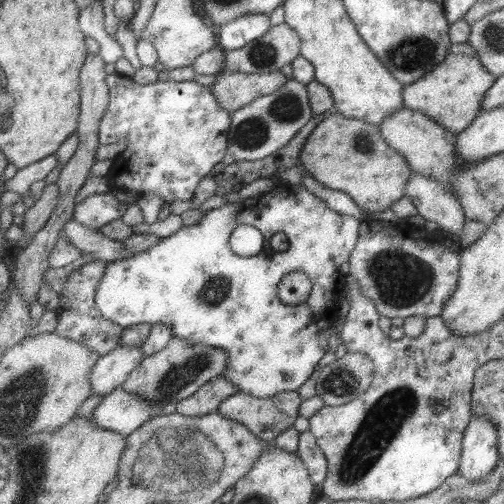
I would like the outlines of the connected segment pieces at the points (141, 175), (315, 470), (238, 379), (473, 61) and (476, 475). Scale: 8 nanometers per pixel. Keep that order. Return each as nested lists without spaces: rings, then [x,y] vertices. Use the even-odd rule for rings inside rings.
[[[115,72],[107,74],[104,82],[108,88],[108,105],[98,124],[98,143],[125,142],[125,150],[112,160],[112,167],[105,175],[111,188],[126,190],[136,196],[156,194],[163,202],[189,200],[198,182],[226,154],[230,113],[217,104],[210,88],[193,80],[173,82],[168,79],[153,84],[137,84],[132,78]]]
[[[308,430],[299,433],[296,455],[305,465],[310,481],[321,484],[326,475],[326,458]]]
[[[281,182],[275,188],[260,194],[259,201],[256,204],[245,206],[241,203],[227,203],[222,207],[210,209],[191,226],[181,225],[179,230],[176,230],[171,236],[160,238],[153,246],[146,248],[145,251],[139,251],[133,253],[130,257],[119,259],[113,262],[109,262],[106,266],[104,276],[101,277],[100,284],[96,286],[96,298],[95,305],[97,310],[104,315],[105,318],[111,322],[117,323],[121,328],[127,328],[133,325],[140,325],[141,323],[153,324],[164,324],[171,329],[172,336],[176,336],[181,340],[190,340],[195,344],[204,344],[205,346],[212,346],[213,348],[220,348],[226,352],[228,359],[225,363],[225,368],[222,372],[222,377],[226,378],[231,384],[237,387],[238,392],[244,392],[249,396],[257,398],[269,398],[274,394],[283,391],[295,391],[301,384],[309,378],[313,368],[317,366],[317,362],[321,360],[321,356],[328,350],[328,338],[334,323],[338,318],[339,305],[343,296],[344,278],[348,275],[348,256],[350,250],[353,250],[358,237],[358,226],[360,220],[357,218],[351,218],[343,214],[337,214],[333,210],[329,210],[327,205],[316,196],[313,196],[303,184],[288,184]],[[244,222],[248,225],[253,225],[258,228],[263,235],[263,248],[253,256],[239,256],[235,254],[228,243],[229,235],[231,231]],[[277,232],[283,232],[287,240],[287,249],[282,252],[271,252],[269,247],[269,238]],[[293,270],[300,270],[304,272],[311,284],[311,293],[307,298],[306,302],[297,305],[283,304],[277,297],[277,283],[283,274],[293,272]]]
[[[451,43],[445,58],[436,67],[429,70],[423,78],[403,85],[402,106],[422,112],[449,132],[457,134],[477,116],[481,99],[495,80],[496,78],[483,68],[477,53],[469,44]]]
[[[484,416],[471,417],[462,434],[457,474],[469,482],[483,480],[497,466],[497,431]]]

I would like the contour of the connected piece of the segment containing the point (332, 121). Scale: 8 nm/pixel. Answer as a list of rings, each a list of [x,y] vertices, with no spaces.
[[[331,110],[330,115],[327,113],[306,136],[299,164],[325,189],[344,192],[369,214],[384,211],[401,198],[412,173],[405,159],[383,140],[378,127],[370,122],[345,118],[335,110]]]

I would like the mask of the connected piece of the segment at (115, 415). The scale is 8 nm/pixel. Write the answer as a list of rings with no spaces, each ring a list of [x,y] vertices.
[[[118,387],[102,397],[88,420],[103,430],[127,436],[151,417],[171,414],[175,409],[175,402],[158,406]]]

